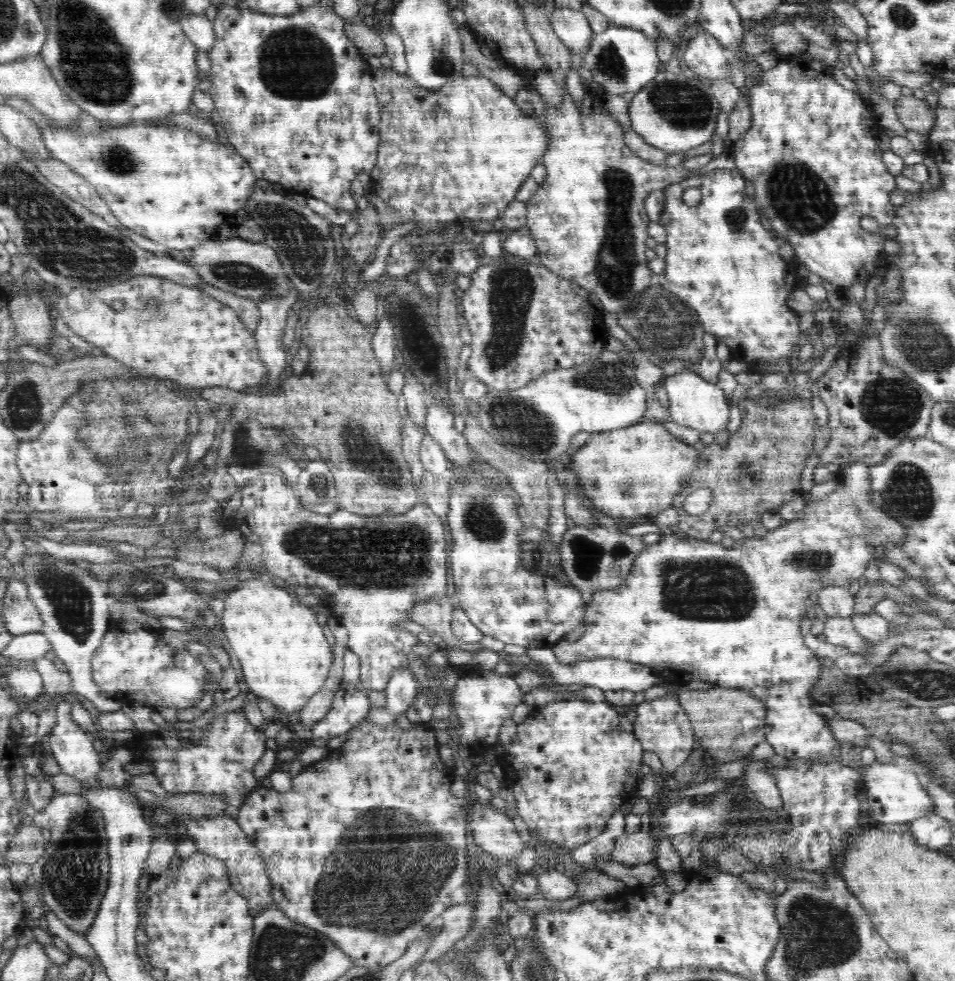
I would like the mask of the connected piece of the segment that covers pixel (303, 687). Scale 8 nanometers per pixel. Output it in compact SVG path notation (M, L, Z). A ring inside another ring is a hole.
M262 578L260 580L250 580L241 582L241 586L238 586L236 590L230 592L225 599L225 610L222 616L220 616L221 628L224 631L225 635L228 638L228 642L234 651L234 655L238 657L240 665L242 665L242 674L243 674L243 687L247 690L251 698L257 696L258 700L266 700L270 702L274 708L281 710L282 714L285 715L285 721L287 725L292 726L292 723L288 721L288 716L291 714L296 714L296 712L301 712L302 708L308 704L309 698L318 692L325 683L325 680L328 678L329 670L332 667L334 662L333 649L331 638L327 632L326 627L321 627L317 623L317 610L316 608L309 608L308 606L302 605L299 598L293 594L291 588L285 586L283 583L276 581L271 578Z

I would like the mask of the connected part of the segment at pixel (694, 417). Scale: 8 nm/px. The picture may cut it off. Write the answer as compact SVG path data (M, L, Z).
M683 370L664 377L661 386L668 395L668 409L676 424L694 428L699 433L717 433L727 428L730 414L728 396L718 384L702 379L697 372Z

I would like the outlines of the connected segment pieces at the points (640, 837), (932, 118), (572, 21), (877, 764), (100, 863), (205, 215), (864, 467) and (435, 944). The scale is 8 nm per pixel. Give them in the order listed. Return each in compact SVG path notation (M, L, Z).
M641 830L631 834L622 833L616 840L611 852L611 860L626 864L650 863L654 860L658 842L652 839L652 834Z
M901 95L893 103L898 119L907 131L929 135L936 124L936 110L931 109L926 100L916 100L913 96Z
M555 8L549 21L556 36L574 53L583 54L591 45L593 32L580 10Z
M878 759L859 771L861 780L866 784L870 816L876 819L882 827L899 824L905 828L915 818L933 812L931 800L922 785L922 778L914 770L904 769L896 762L881 763Z
M55 791L52 800L46 804L46 808L40 812L32 812L32 817L34 826L48 828L51 834L51 840L46 843L44 854L36 861L36 864L31 865L32 876L43 894L44 906L46 910L54 913L68 930L85 936L96 920L96 914L110 879L105 824L101 814L91 808L81 794L64 794Z
M140 122L140 124L124 125L122 127L112 127L104 131L95 131L94 133L73 133L72 131L57 131L52 127L42 129L42 143L44 147L50 151L50 154L55 159L61 160L69 168L80 174L102 197L102 200L110 207L113 215L120 222L121 226L134 230L136 234L141 234L146 238L156 241L158 244L165 246L174 252L186 253L187 250L192 250L202 244L216 238L216 227L220 224L228 224L233 220L233 216L237 210L243 208L246 201L249 199L250 193L256 188L256 179L252 169L248 167L248 162L242 158L234 147L230 144L224 145L221 142L212 143L196 132L196 130L188 131L178 129L178 127L164 127L148 124L148 122Z
M853 462L849 464L838 475L840 483L843 487L828 494L828 498L824 500L811 500L811 493L804 493L806 506L804 512L800 514L797 521L783 522L781 527L773 531L768 531L767 535L760 539L755 537L751 532L747 531L744 544L736 544L734 542L733 549L725 549L721 543L710 543L704 540L696 540L684 536L674 536L674 534L666 532L662 534L661 539L653 545L648 545L640 554L636 555L632 563L628 577L624 580L621 586L613 590L602 590L596 592L592 596L592 602L587 605L586 610L586 632L583 637L576 642L568 642L561 639L561 642L553 647L552 650L561 664L574 664L574 662L582 662L586 660L595 660L602 658L613 657L618 660L637 663L648 666L653 670L653 673L660 677L663 682L671 683L672 685L683 685L691 680L702 680L711 682L716 687L745 689L746 692L752 693L754 697L760 699L766 705L766 725L764 727L765 740L768 741L775 754L780 754L788 759L833 759L840 754L840 742L833 737L830 727L828 727L828 719L824 715L818 715L812 711L813 700L811 699L810 691L814 683L819 679L821 673L820 658L814 655L812 650L806 647L803 636L800 632L801 620L804 620L805 615L811 615L812 609L809 608L809 597L811 592L818 595L820 588L824 586L842 586L849 588L851 583L856 583L861 578L866 570L869 560L872 558L872 553L879 559L880 572L882 572L882 580L892 584L895 588L904 588L904 575L906 572L900 567L884 561L883 549L886 544L900 546L905 539L905 528L896 522L891 516L888 516L881 508L876 508L871 503L870 491L871 482L869 481L869 466L864 462Z
M459 904L449 906L440 916L441 931L432 940L431 945L421 960L430 962L444 956L457 940L464 937L471 929L473 905Z

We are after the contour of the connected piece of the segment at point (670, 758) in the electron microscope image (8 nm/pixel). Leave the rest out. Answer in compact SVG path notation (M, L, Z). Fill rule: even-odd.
M675 695L666 696L652 702L643 702L636 708L638 719L634 724L634 734L644 750L654 752L663 764L666 776L673 777L676 768L681 766L692 752L695 743L694 729L685 710Z

